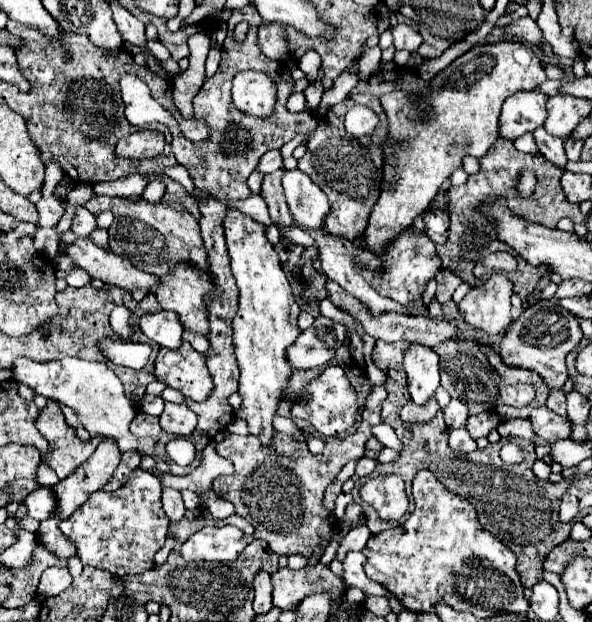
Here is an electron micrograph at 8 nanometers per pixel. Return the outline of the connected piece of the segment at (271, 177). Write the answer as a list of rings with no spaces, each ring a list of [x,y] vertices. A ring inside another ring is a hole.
[[[279,168],[273,174],[267,174],[263,178],[263,186],[261,186],[261,196],[263,198],[283,198],[283,188],[281,188],[283,172],[285,172],[285,168]]]

